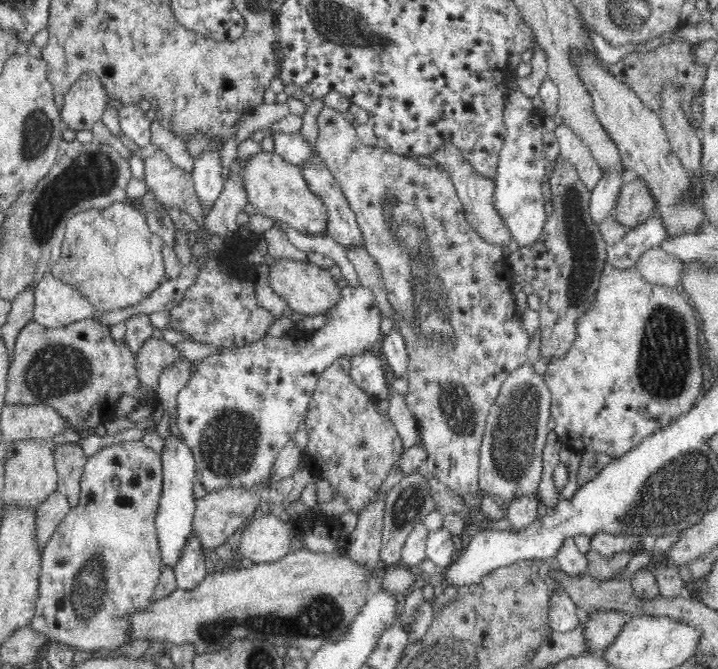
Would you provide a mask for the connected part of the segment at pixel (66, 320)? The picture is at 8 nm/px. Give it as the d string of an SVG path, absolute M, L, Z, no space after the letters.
M52 274L39 280L34 300L33 319L46 327L63 327L97 315L94 305L80 289L60 282Z

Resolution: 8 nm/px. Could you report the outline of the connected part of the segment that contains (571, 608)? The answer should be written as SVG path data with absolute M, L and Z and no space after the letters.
M559 585L550 600L549 620L552 631L559 633L574 630L580 622L576 615L576 603Z

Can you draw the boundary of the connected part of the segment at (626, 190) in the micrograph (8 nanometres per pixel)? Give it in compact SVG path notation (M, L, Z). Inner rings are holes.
M637 178L619 188L612 215L616 216L618 223L630 230L646 222L651 210L655 210L655 202L645 184Z

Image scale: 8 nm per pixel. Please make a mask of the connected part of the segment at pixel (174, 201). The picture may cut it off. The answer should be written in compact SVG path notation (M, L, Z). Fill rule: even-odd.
M160 149L143 159L145 184L166 208L178 208L205 226L205 213L199 203L191 173L178 168Z

